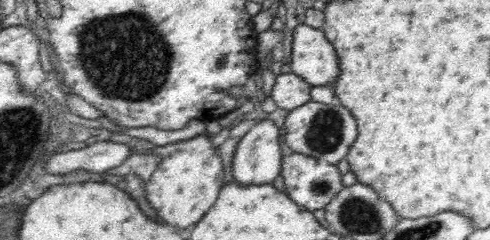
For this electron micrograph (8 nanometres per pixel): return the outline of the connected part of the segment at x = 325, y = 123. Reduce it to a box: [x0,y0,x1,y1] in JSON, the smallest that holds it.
[284,101,361,165]

